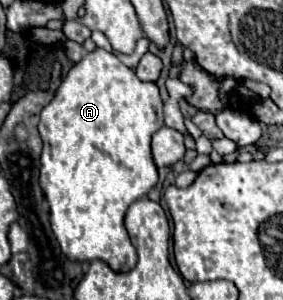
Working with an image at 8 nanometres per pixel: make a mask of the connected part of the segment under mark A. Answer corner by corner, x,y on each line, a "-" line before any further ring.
97,47
95,51
87,53
79,63
75,63
71,67
71,71
65,75
65,79
61,81
55,97
51,99
51,103
41,111
41,123
39,123
39,133
41,133
41,139
43,139
43,153
41,153
41,175
39,175
39,181
41,181
41,187
43,187
43,193
49,201
49,211
51,211
51,229
61,245
61,251
73,259
73,261
93,261
93,259
103,259
113,271
129,271
135,267
137,263
137,249
135,245
131,243
129,235
127,235
127,229
123,225
123,217
125,217
125,211
127,207
141,199
143,195
147,195
147,191
151,187
155,187
157,183
157,167
151,159
151,135
163,127
163,101
159,97
159,89
155,83
147,83
147,81
141,81
133,69
129,69
127,65
123,65
119,61
119,57
113,53
113,51
105,51
101,47

